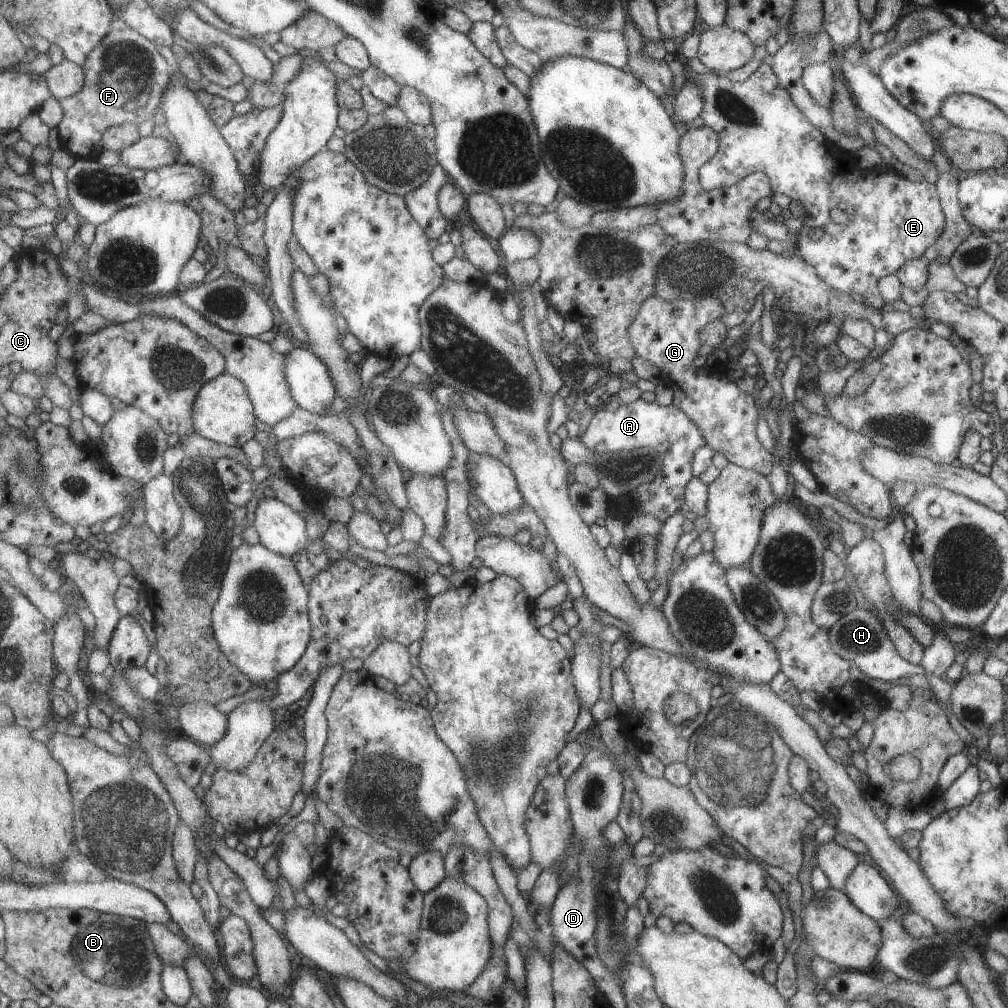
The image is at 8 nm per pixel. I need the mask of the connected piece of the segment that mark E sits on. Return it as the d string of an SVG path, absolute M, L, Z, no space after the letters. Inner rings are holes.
M765 63L757 66L755 72L743 82L733 82L729 77L711 72L696 74L694 81L700 87L703 98L703 109L699 117L718 140L718 150L698 169L701 189L707 191L730 187L746 175L761 172L769 180L772 193L784 194L791 200L797 200L805 208L803 226L796 234L797 255L814 269L817 277L829 289L849 296L861 295L864 304L870 308L885 309L877 282L882 277L895 275L906 261L922 258L925 250L936 244L944 228L945 220L936 186L926 181L909 182L899 172L886 166L877 170L859 168L853 156L837 152L831 143L827 144L829 141L826 137L792 104L790 95ZM839 202L847 204L853 211L851 220L846 224L835 224L829 216L829 211ZM811 228L820 228L823 236L818 240L811 240L808 236Z

